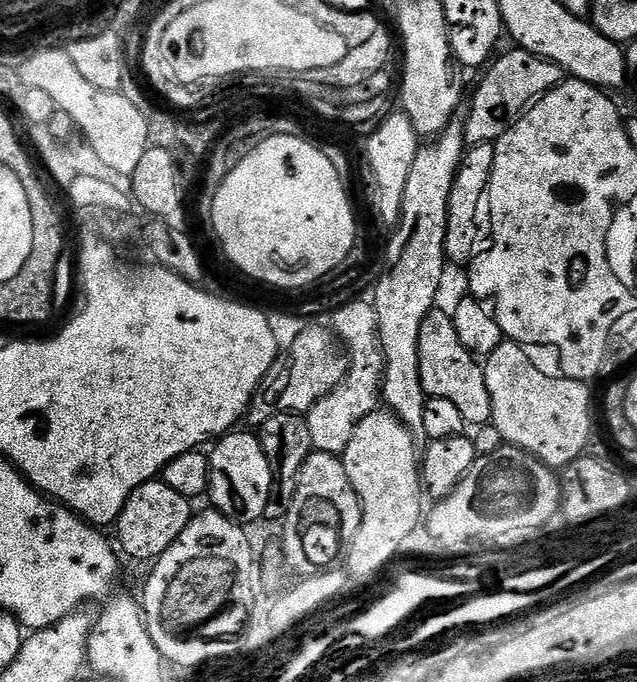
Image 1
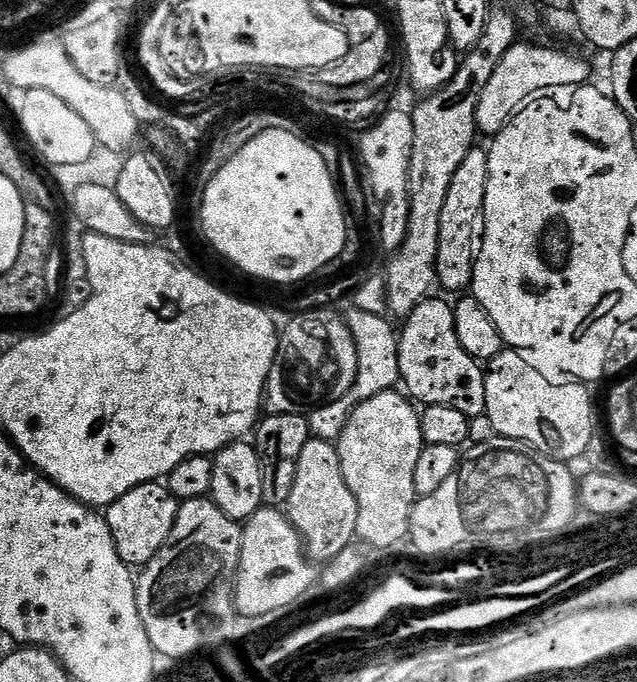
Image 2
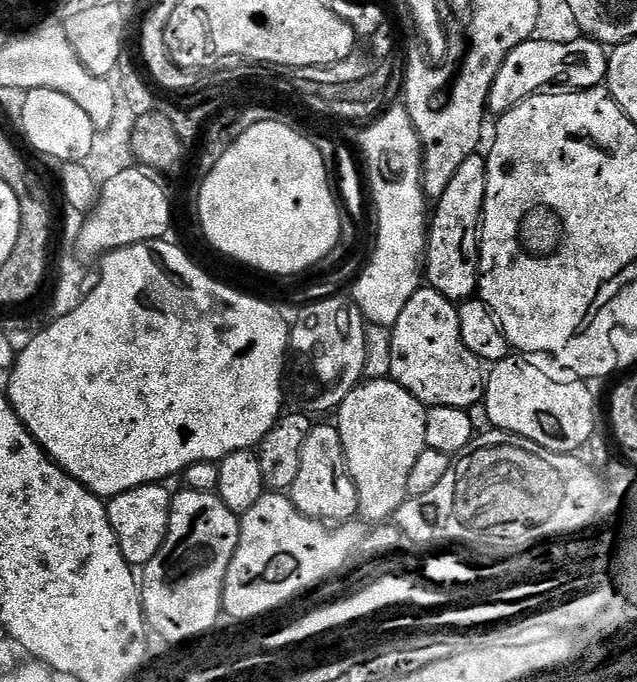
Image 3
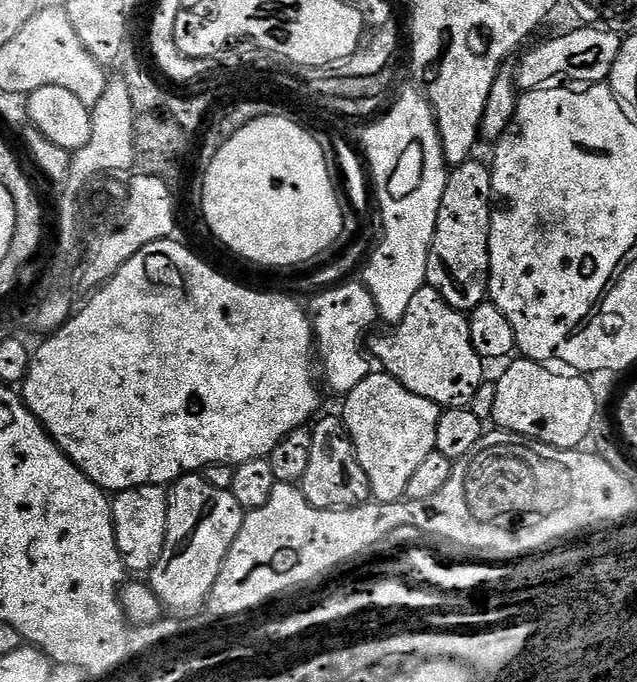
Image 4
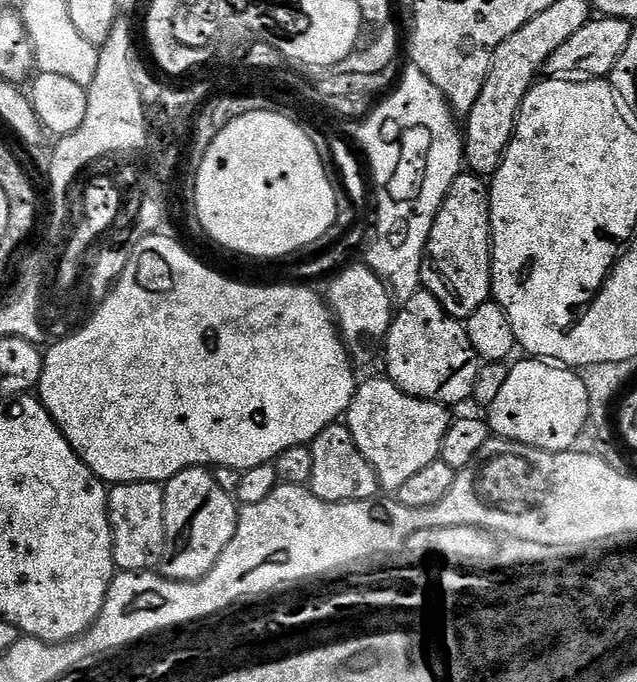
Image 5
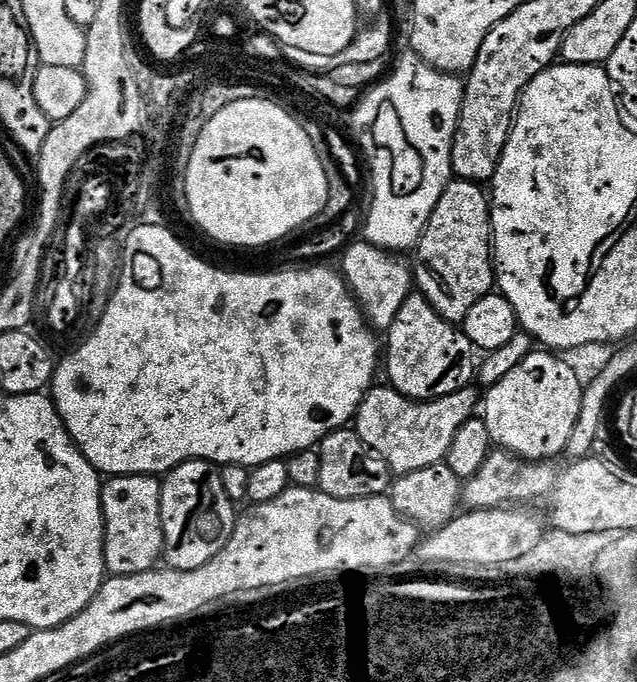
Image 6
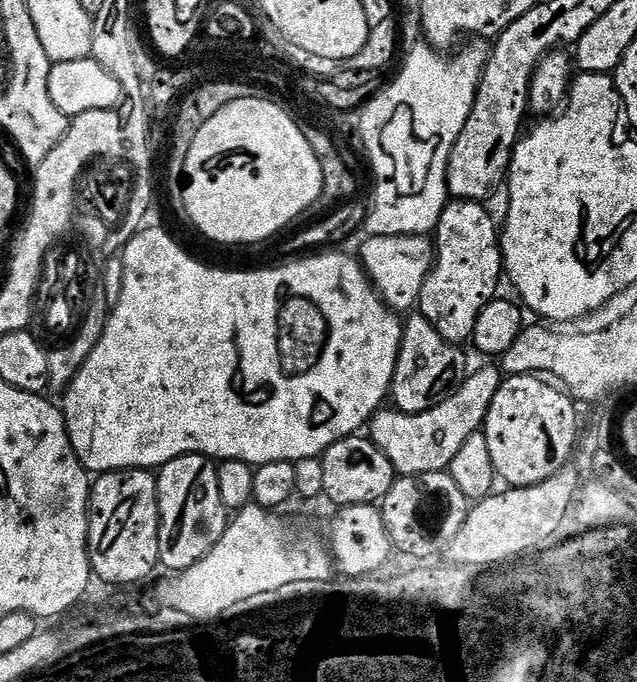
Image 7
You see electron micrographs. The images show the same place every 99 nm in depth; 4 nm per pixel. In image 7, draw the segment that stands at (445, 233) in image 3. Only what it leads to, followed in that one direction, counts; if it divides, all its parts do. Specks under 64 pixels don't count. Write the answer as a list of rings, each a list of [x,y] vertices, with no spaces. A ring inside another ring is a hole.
[[[457,200],[445,204],[440,221],[436,223],[434,243],[436,246],[436,263],[432,266],[432,273],[426,278],[422,286],[422,294],[418,305],[419,315],[425,316],[432,323],[434,330],[442,334],[452,344],[463,345],[471,341],[474,326],[478,322],[478,314],[491,300],[497,299],[496,287],[502,284],[504,272],[504,254],[500,250],[501,233],[498,224],[492,221],[492,216],[487,212],[483,203],[474,200]]]

